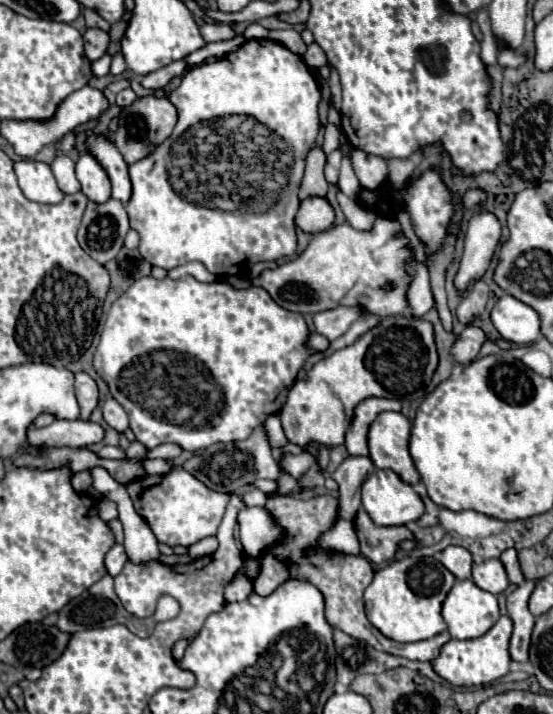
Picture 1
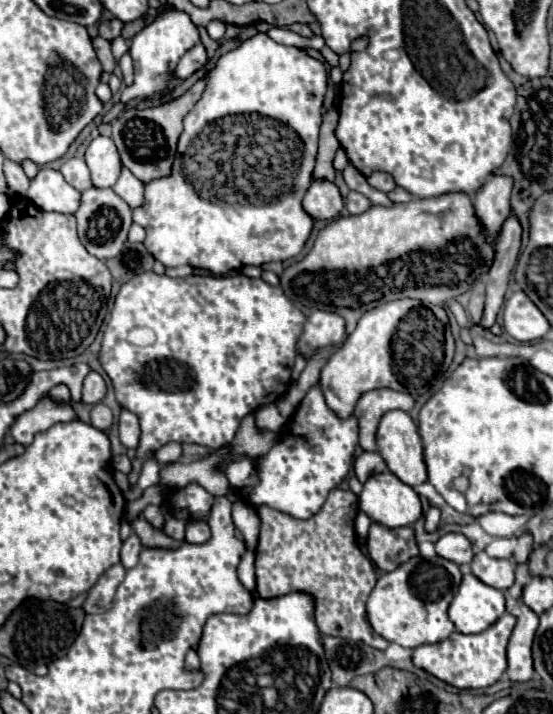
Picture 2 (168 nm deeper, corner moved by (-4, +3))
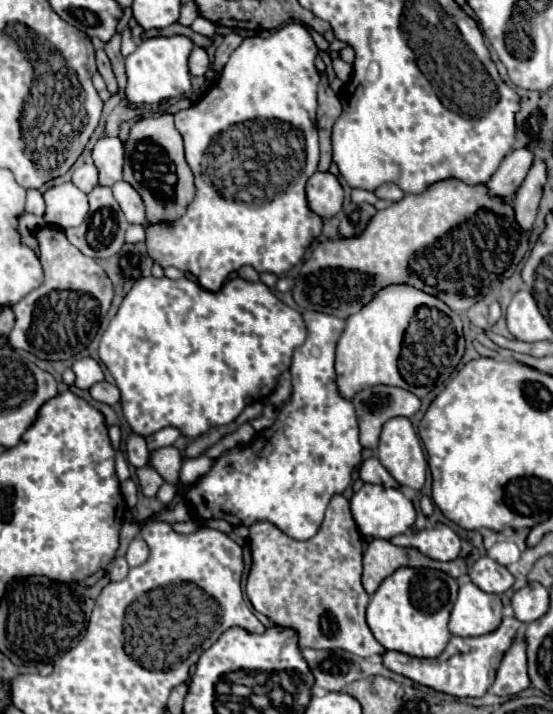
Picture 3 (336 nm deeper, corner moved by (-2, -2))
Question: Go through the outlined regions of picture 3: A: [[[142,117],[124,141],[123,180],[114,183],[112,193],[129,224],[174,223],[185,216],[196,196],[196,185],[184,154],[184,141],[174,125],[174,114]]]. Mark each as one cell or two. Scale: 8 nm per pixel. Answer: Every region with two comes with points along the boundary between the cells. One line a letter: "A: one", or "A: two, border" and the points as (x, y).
A: two, border (123, 180), (140, 197), (145, 209), (145, 224)

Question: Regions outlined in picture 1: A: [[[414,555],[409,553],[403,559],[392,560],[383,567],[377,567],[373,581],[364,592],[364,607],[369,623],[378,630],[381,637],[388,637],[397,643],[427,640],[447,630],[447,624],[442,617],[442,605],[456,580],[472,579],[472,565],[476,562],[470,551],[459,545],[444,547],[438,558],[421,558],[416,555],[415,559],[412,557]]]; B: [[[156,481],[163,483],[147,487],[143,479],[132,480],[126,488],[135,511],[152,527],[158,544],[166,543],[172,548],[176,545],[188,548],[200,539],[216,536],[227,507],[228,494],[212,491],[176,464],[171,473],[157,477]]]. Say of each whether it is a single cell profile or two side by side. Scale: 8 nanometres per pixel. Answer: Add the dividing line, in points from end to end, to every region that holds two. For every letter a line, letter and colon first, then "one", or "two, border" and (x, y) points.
A: two, border (438, 558), (447, 569), (456, 579)
B: one

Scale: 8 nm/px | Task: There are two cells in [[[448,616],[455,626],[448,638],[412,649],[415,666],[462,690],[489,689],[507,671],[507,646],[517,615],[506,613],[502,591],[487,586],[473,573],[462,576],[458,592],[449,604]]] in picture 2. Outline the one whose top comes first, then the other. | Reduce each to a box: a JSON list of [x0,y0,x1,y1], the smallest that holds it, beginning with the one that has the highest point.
[[448,573,506,634],[412,613,517,690]]

